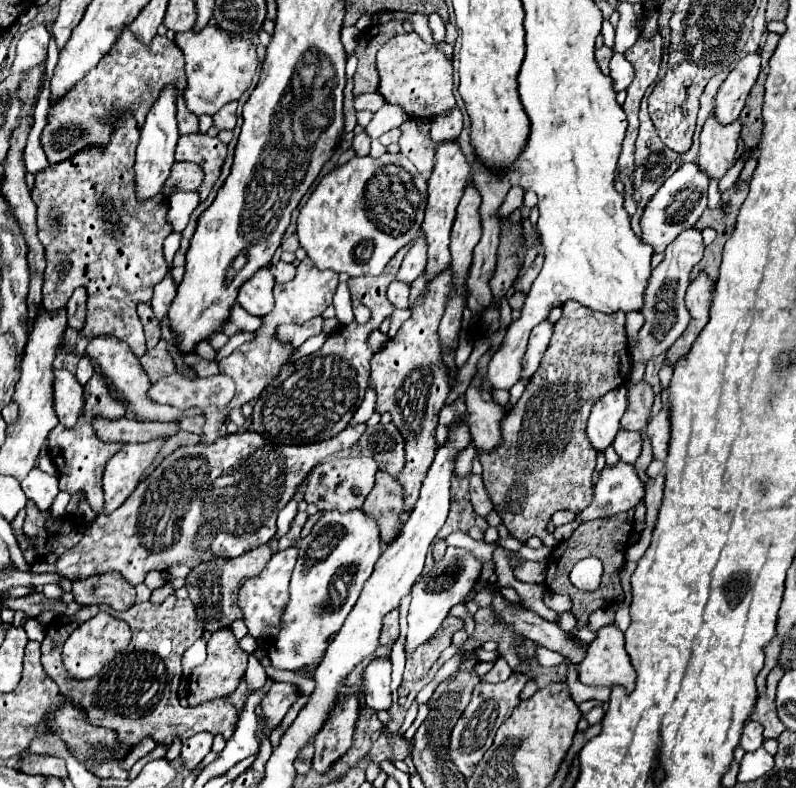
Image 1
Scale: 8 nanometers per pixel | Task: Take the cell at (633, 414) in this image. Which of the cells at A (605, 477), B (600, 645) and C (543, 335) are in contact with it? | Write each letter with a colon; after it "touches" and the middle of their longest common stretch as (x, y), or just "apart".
A: apart
B: apart
C: apart

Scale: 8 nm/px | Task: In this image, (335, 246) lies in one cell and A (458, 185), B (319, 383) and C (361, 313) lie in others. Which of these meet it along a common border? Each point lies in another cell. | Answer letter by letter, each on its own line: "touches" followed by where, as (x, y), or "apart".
A: touches (426, 204)
B: touches (384, 266)
C: apart

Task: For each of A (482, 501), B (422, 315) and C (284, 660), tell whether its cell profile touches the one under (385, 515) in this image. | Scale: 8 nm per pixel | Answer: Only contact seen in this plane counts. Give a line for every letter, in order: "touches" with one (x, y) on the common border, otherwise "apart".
A: apart
B: touches (404, 498)
C: touches (377, 524)

